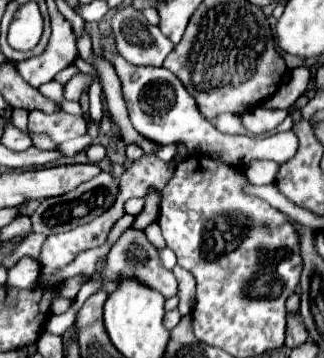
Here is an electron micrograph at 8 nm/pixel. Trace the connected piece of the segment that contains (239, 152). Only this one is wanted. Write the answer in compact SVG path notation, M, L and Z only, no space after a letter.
M103 36L101 46L103 46L103 56L115 66L117 76L121 78L123 98L127 102L131 124L147 140L159 146L185 142L189 148L189 154L221 156L223 160L233 160L233 164L239 164L239 166L245 166L251 160L261 160L261 158L285 164L297 154L299 142L293 132L279 132L265 140L221 134L205 116L201 116L193 96L189 96L189 92L185 90L185 86L173 72L169 72L167 68L151 68L151 66L145 68L145 66L129 64L125 58L117 54L113 36Z

